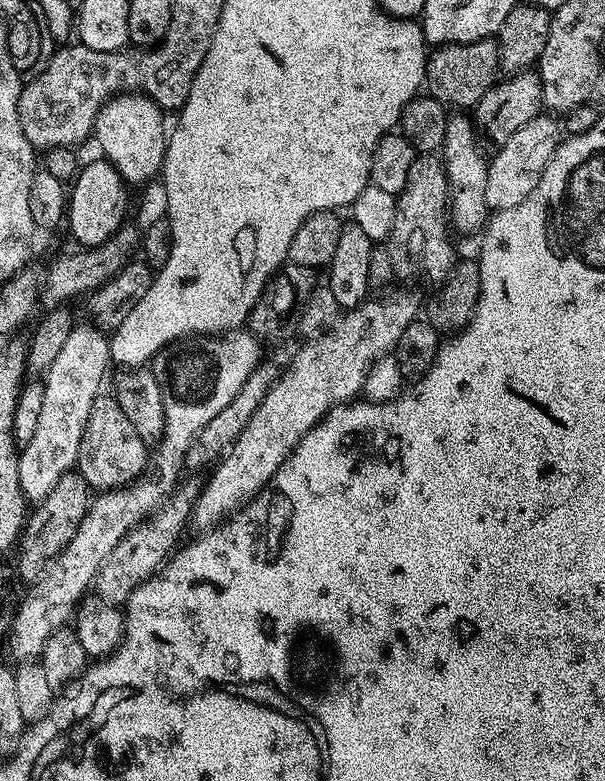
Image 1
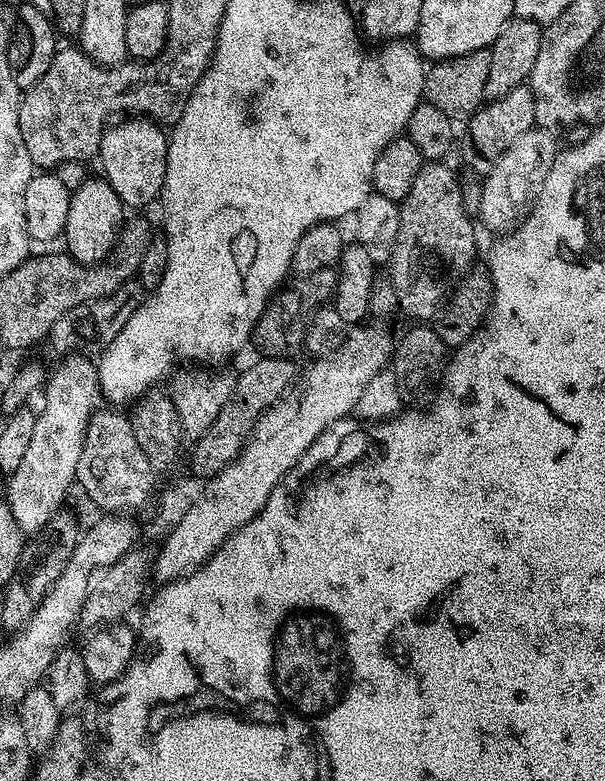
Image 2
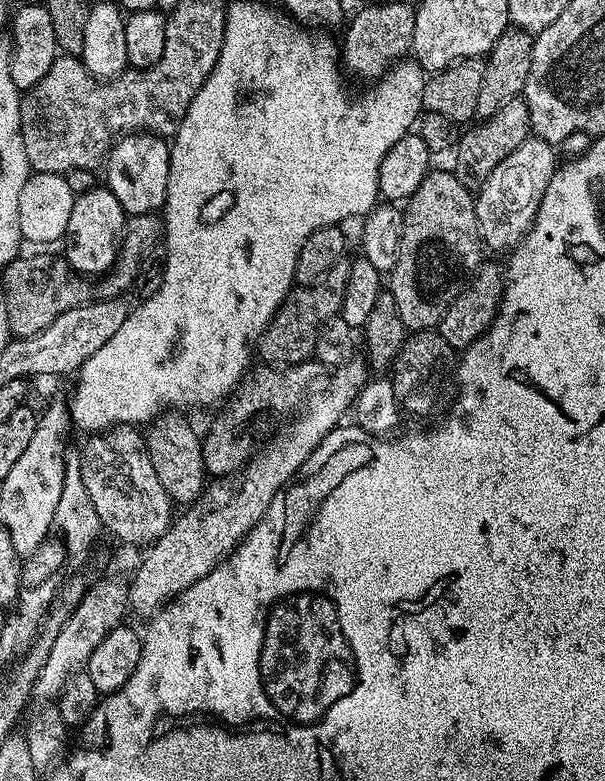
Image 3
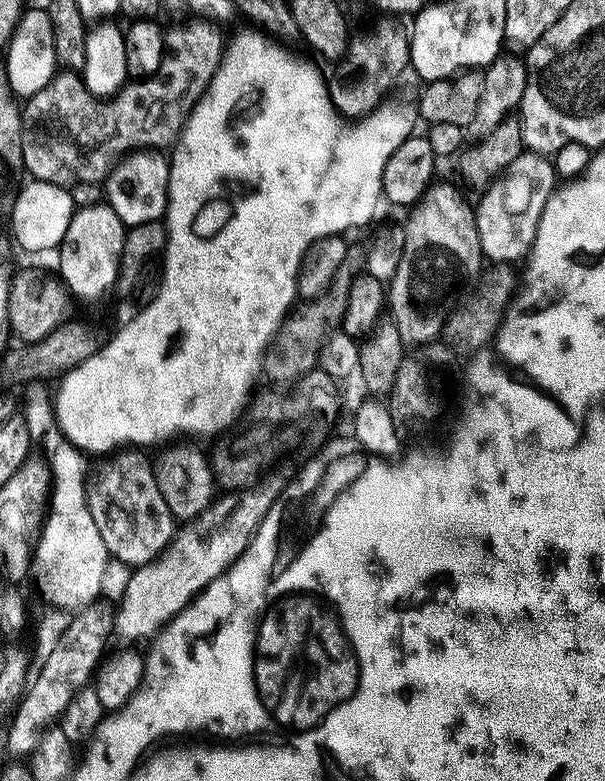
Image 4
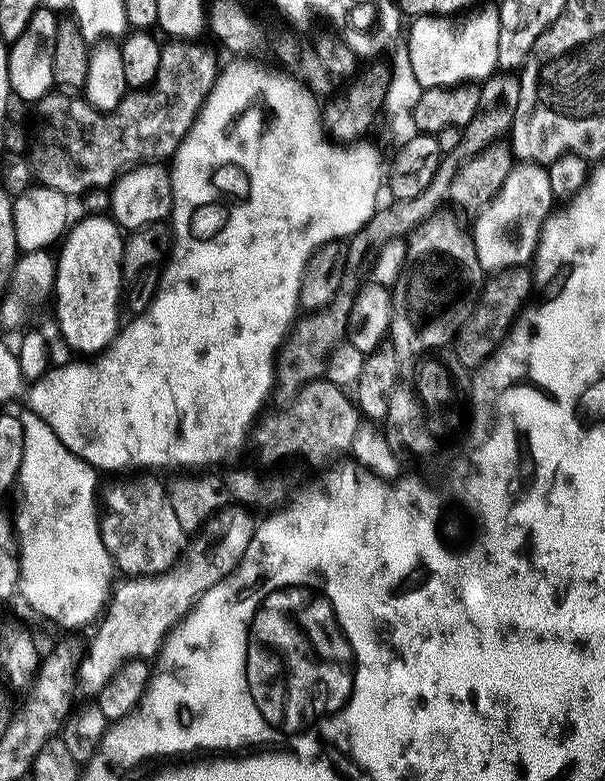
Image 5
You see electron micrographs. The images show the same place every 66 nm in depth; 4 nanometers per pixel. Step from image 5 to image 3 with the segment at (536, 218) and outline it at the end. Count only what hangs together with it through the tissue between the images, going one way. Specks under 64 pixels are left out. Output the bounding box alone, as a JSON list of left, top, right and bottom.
[474,138,557,250]

